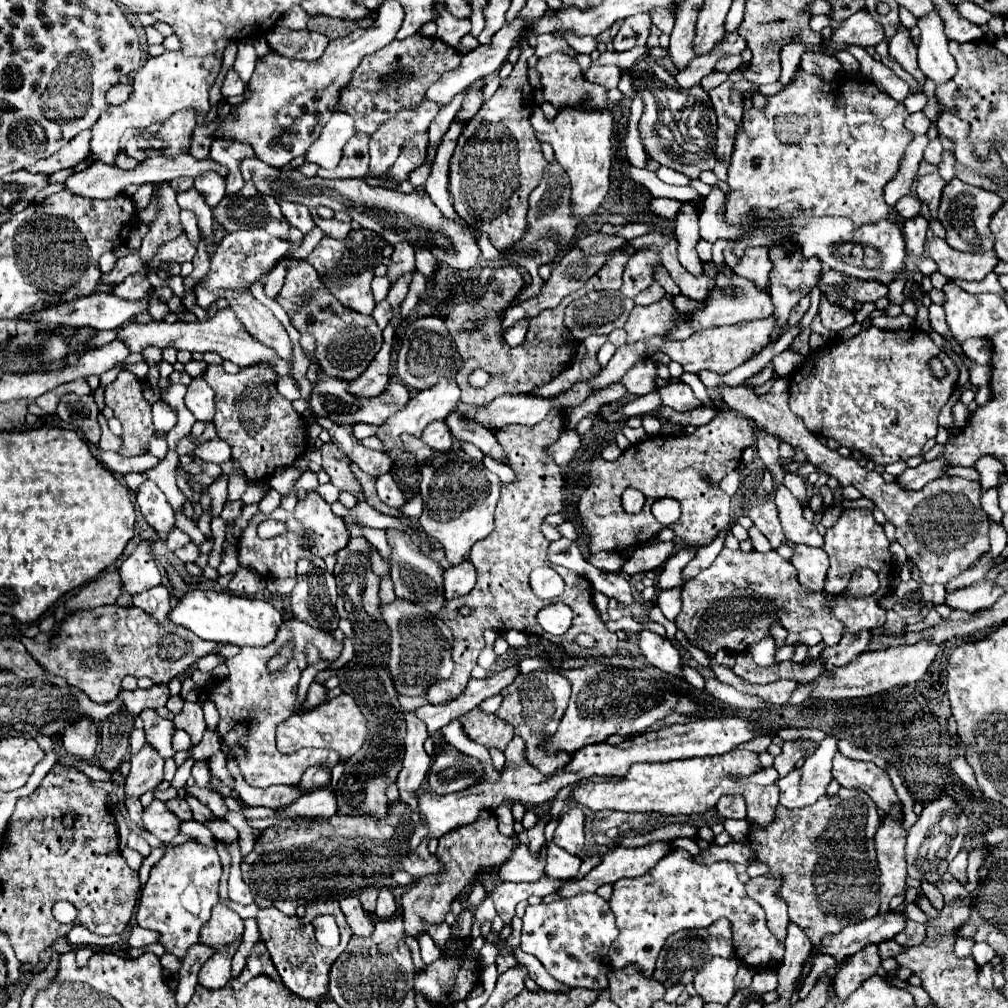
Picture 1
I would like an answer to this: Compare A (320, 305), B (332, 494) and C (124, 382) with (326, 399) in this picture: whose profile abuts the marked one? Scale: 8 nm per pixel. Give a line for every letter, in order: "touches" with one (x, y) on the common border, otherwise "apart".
A: touches (334, 377)
B: apart
C: apart

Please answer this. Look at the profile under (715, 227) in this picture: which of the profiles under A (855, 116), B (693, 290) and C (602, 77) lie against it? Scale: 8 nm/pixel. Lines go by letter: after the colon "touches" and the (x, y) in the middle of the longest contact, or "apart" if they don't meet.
A: touches (722, 213)
B: apart
C: apart

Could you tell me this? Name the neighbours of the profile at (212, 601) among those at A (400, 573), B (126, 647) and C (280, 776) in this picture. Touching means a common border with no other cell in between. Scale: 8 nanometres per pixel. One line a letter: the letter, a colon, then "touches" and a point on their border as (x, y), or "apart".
A: apart
B: touches (192, 632)
C: touches (267, 644)

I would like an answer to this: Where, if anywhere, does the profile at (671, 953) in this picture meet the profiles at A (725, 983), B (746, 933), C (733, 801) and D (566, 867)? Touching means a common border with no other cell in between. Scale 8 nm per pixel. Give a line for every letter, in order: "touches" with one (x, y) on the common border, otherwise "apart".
A: touches (708, 960)
B: touches (697, 929)
C: apart
D: apart

